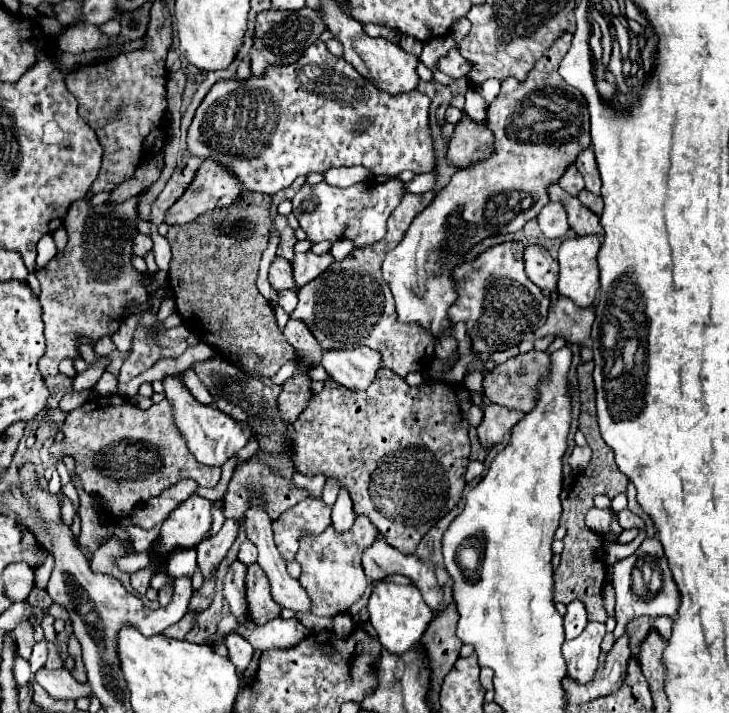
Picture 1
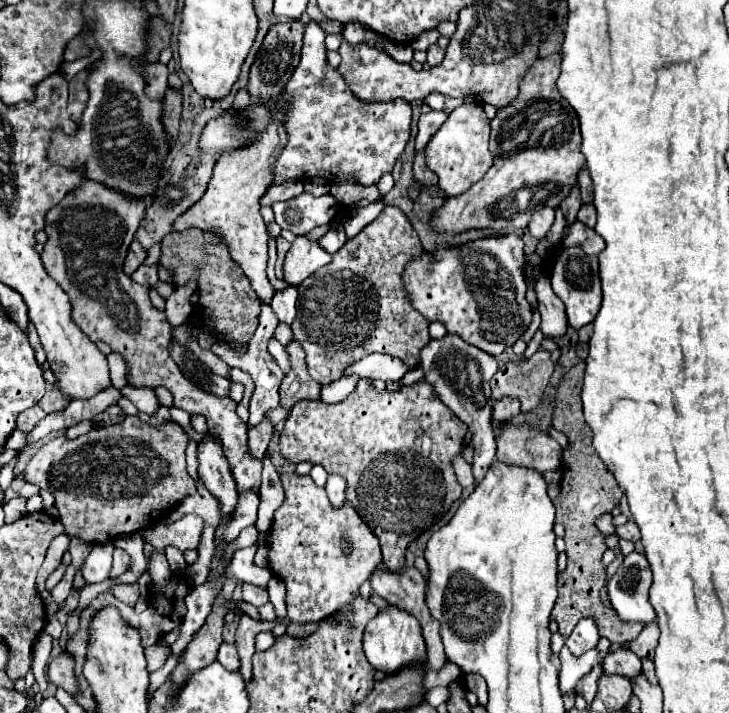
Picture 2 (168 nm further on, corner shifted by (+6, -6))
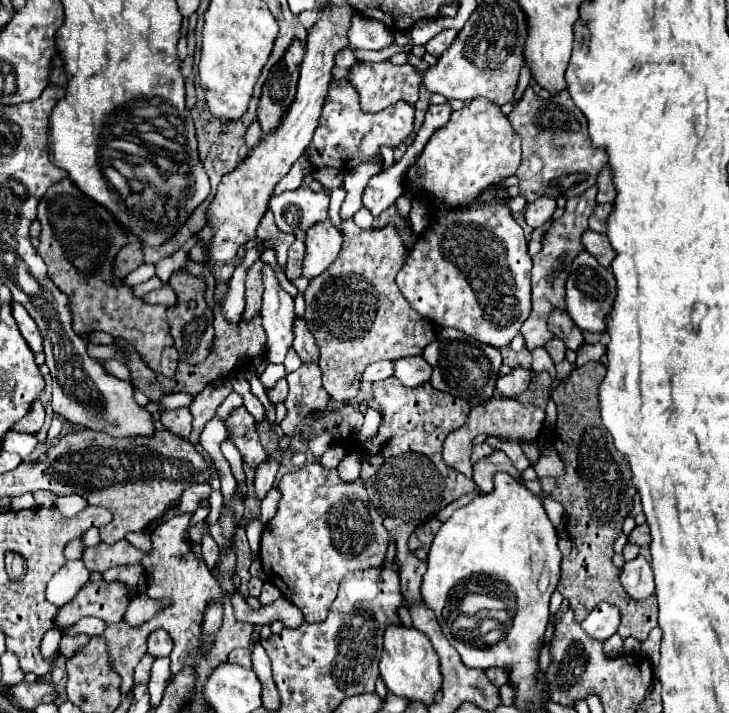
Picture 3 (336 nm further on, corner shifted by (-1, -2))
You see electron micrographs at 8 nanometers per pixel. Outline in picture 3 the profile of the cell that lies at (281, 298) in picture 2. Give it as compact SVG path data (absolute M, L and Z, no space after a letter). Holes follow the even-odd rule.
M301 318L295 320L295 342L293 342L293 348L297 350L297 354L299 354L303 364L317 364L319 362L319 350L317 350L315 338L309 332L305 320L301 320Z

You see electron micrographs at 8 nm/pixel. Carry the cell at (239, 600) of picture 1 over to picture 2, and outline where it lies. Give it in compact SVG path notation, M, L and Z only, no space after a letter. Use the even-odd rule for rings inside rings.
M240 614L238 628L236 628L236 650L240 654L240 674L244 682L250 682L252 678L252 656L256 652L254 648L254 638L262 631L270 631L276 625L275 621L261 622L250 618L248 614Z

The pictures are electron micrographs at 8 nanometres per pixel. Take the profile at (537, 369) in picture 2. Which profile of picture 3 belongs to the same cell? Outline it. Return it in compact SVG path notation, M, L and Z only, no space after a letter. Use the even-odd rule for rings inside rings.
M553 338L547 346L547 352L551 354L551 358L553 358L553 362L561 362L561 360L565 360L565 344L559 340L559 338Z

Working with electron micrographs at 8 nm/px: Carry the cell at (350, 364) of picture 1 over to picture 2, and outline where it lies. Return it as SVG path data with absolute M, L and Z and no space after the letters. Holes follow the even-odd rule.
M370 354L350 366L346 366L346 376L358 376L358 378L372 378L372 380L400 380L408 372L408 366L404 366L398 358L392 358L388 354Z

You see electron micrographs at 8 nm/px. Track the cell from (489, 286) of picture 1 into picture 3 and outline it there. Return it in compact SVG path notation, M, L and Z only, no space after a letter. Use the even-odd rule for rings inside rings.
M475 98L471 100L467 106L463 106L461 110L453 112L449 122L445 126L441 126L441 130L435 130L433 132L433 138L429 138L429 142L425 144L423 152L417 156L415 164L405 172L405 178L403 178L403 188L409 188L417 198L425 198L431 206L433 206L433 212L429 216L429 226L427 230L419 236L411 256L407 258L407 262L403 264L403 268L399 270L397 274L397 286L401 288L403 296L407 298L407 302L425 318L429 318L433 324L437 326L451 326L451 328L457 328L461 330L463 334L475 338L477 342L483 342L483 344L491 344L495 348L501 348L501 346L507 346L521 330L521 324L527 320L529 312L531 312L531 284L527 280L525 284L525 272L529 272L531 276L531 256L527 254L527 240L523 236L523 230L521 226L513 220L511 216L511 208L507 206L507 192L505 192L505 186L501 186L501 182L509 176L513 176L517 172L521 164L521 136L513 130L513 126L509 126L509 118L499 110L497 104L489 102L487 98ZM485 190L495 190L495 198L489 200L489 202L479 202L479 196L485 192Z

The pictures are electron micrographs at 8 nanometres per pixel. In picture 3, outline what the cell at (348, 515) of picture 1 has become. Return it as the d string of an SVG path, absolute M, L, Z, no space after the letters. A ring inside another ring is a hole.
M357 450L347 452L347 456L339 462L337 470L341 474L341 480L345 480L345 482L357 480L359 478L359 472L361 472L361 456L357 454Z

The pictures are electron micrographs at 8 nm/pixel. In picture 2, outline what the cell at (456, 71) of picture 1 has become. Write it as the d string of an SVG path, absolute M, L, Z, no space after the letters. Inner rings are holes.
M440 36L438 42L430 46L430 50L428 50L428 60L426 60L428 66L436 66L436 64L440 64L440 62L444 60L444 56L446 56L446 46L448 46L448 38L446 38L446 36Z

